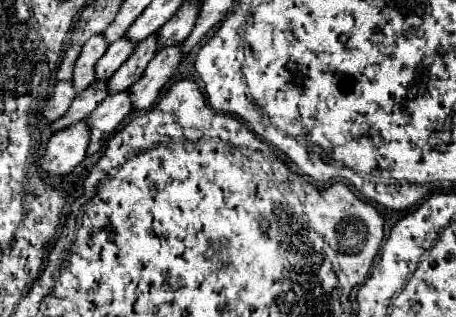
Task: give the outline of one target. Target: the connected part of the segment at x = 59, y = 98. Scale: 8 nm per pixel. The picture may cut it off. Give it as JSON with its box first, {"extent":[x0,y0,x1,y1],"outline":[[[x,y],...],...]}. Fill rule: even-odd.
{"extent":[41,81,75,121],"outline":[[[59,81],[55,85],[53,93],[47,97],[45,107],[41,109],[41,117],[45,117],[47,121],[55,121],[57,117],[61,117],[65,113],[65,109],[69,109],[73,97],[75,97],[75,93],[73,93],[71,81]]]}

